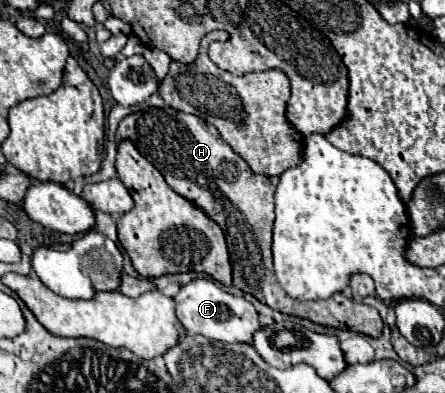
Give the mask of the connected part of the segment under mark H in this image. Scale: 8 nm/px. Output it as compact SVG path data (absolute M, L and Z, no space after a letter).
M170 106L146 108L126 116L120 122L116 130L116 142L122 140L130 140L138 148L138 152L162 172L172 190L196 202L196 206L200 206L212 220L220 224L220 228L226 234L232 258L234 286L254 294L260 302L284 314L308 318L322 326L356 330L374 338L382 334L384 324L378 310L368 304L354 302L342 292L330 296L328 300L312 300L312 302L300 302L294 298L286 300L288 294L284 294L284 290L276 282L276 274L272 268L274 192L280 178L254 174L250 166L244 162L244 158L240 158L220 138L216 126L212 126L210 122L206 122L196 114L186 114Z

